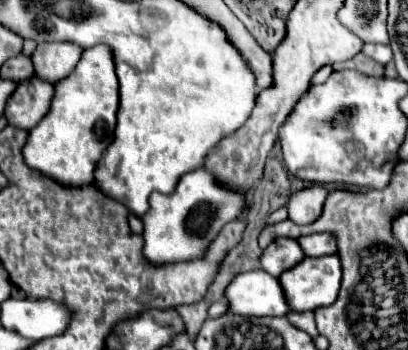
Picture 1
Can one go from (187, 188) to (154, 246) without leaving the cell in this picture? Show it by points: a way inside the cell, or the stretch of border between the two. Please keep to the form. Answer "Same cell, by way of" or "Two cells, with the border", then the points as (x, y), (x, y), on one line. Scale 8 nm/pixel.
Same cell, by way of (185, 201), (157, 228)

